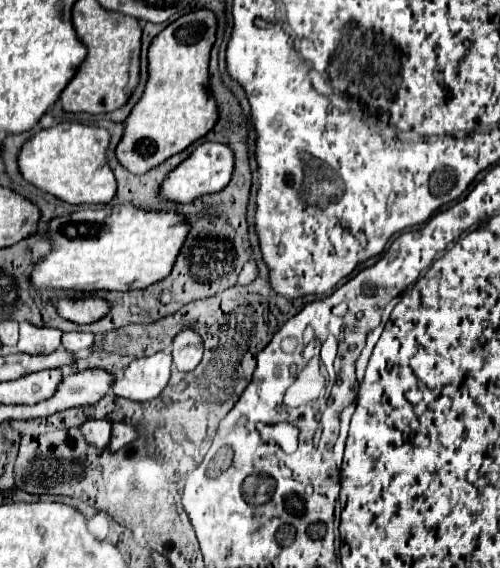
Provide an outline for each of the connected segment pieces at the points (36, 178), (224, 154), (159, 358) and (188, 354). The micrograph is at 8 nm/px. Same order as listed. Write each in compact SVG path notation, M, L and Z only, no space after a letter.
M63 122L37 132L19 154L19 168L27 182L69 204L107 204L117 192L115 176L107 164L111 134L99 126Z
M205 142L201 144L191 158L187 158L185 162L181 162L175 170L173 170L173 192L165 192L165 198L171 202L191 202L203 194L211 194L211 192L219 192L223 190L231 176L233 176L233 168L235 168L235 156L233 150L227 144L215 144L215 142Z
M163 350L147 358L133 360L113 382L113 394L133 402L157 398L171 376L171 352Z
M183 330L173 340L173 364L181 372L191 372L201 362L203 340L193 330Z

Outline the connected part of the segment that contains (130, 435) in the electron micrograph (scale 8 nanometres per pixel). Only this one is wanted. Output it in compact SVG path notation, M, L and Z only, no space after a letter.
M113 424L113 438L111 438L111 444L109 444L109 450L119 450L119 448L123 448L123 446L127 446L127 444L131 444L133 440L137 440L139 438L139 432L133 428L133 426L129 426L129 424Z

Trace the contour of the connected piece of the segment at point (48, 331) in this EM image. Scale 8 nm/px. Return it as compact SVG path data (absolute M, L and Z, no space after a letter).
M29 322L19 324L19 342L17 350L27 352L27 354L51 354L61 346L61 330L55 328L37 328Z

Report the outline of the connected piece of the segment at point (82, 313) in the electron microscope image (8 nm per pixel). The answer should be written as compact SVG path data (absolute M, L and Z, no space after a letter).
M57 298L55 300L55 310L63 320L75 322L75 324L93 324L101 320L109 310L109 302L103 298Z

